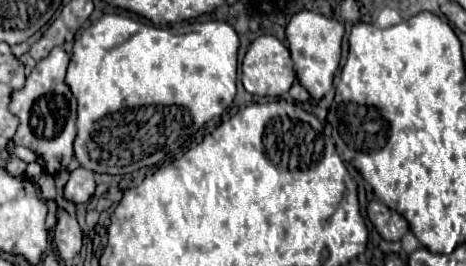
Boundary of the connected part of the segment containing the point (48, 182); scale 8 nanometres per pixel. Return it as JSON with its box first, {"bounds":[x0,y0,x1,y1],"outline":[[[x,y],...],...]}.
{"bounds":[36,172,56,200],"outline":[[[46,172],[36,180],[36,186],[40,188],[40,192],[42,192],[42,196],[44,196],[46,200],[50,200],[52,194],[56,192],[56,190],[54,190],[54,178],[52,178],[50,174],[46,174]]]}

